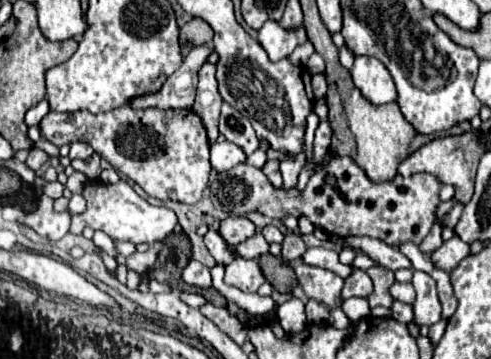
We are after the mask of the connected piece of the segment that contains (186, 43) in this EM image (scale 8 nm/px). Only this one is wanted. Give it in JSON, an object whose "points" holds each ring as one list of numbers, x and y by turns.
{"points":[[191,19,181,27,179,43,183,53,187,53,195,45,209,45,211,41,213,41,213,31,203,19]]}

